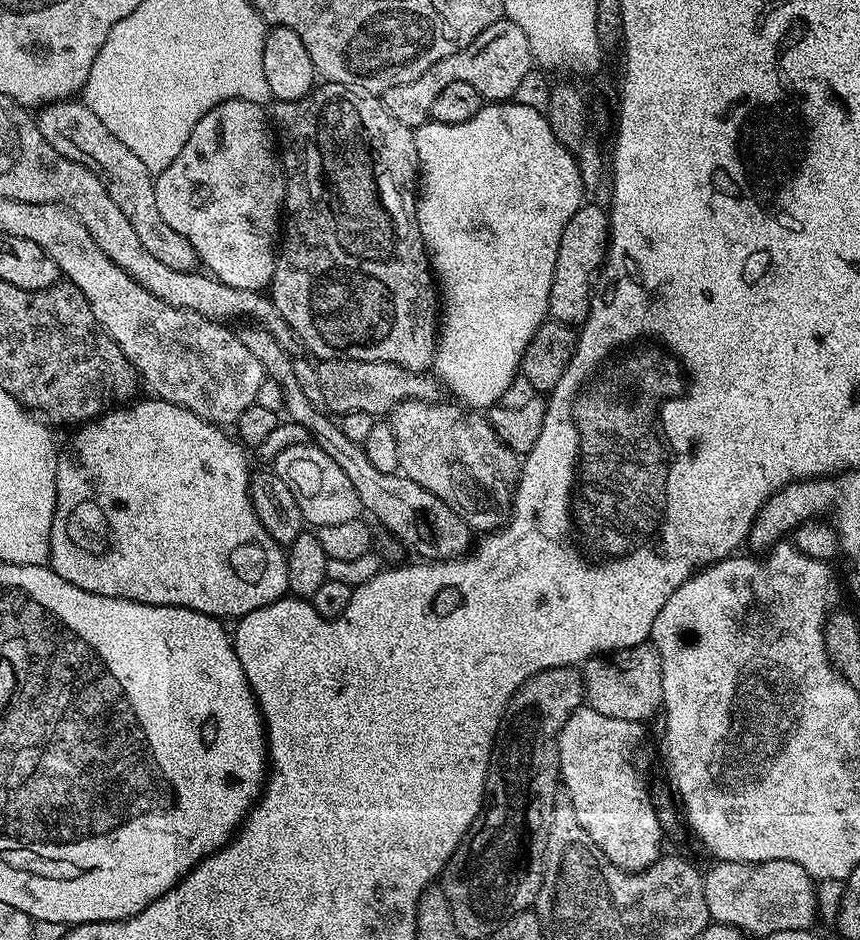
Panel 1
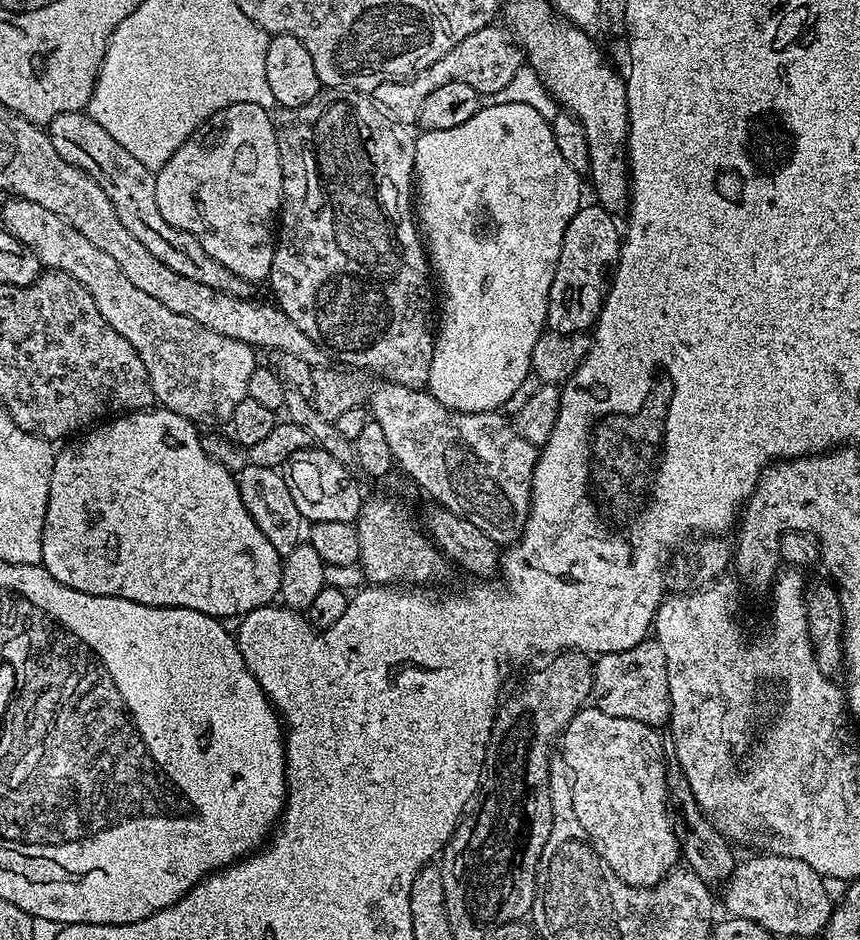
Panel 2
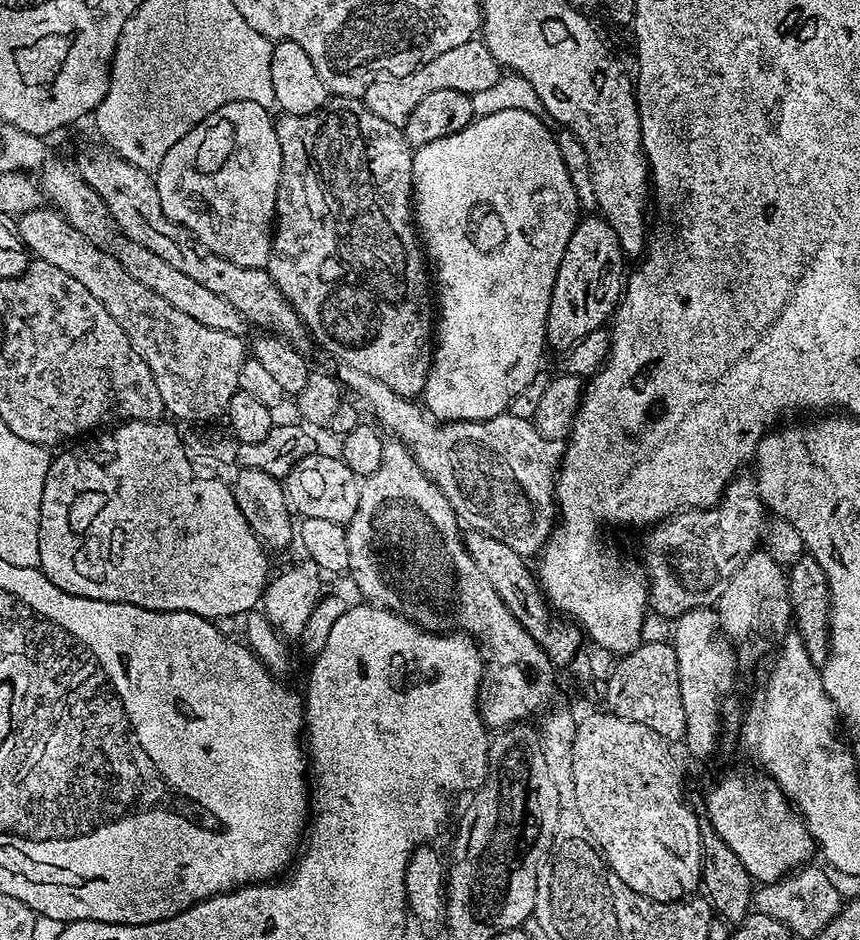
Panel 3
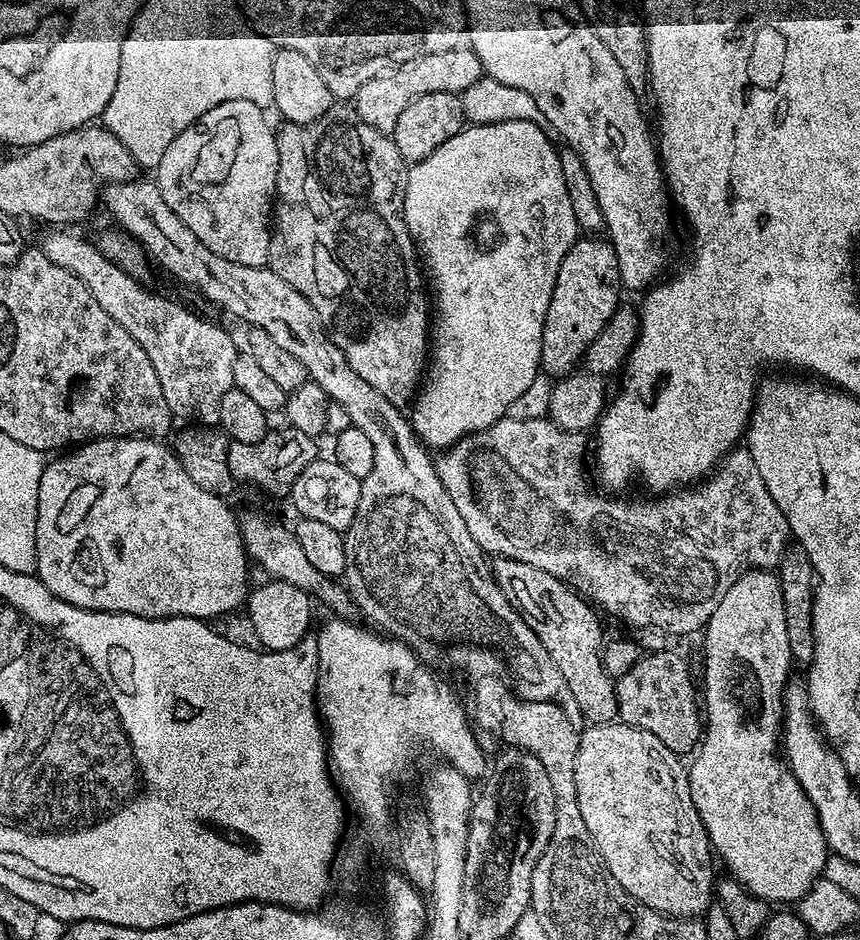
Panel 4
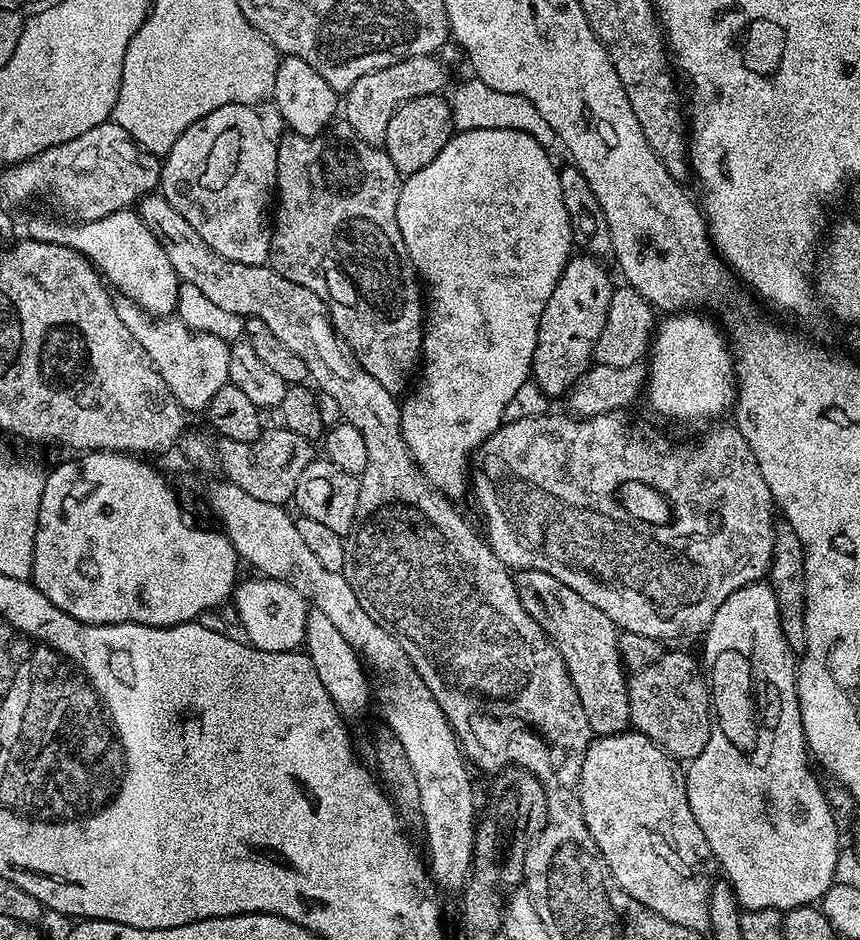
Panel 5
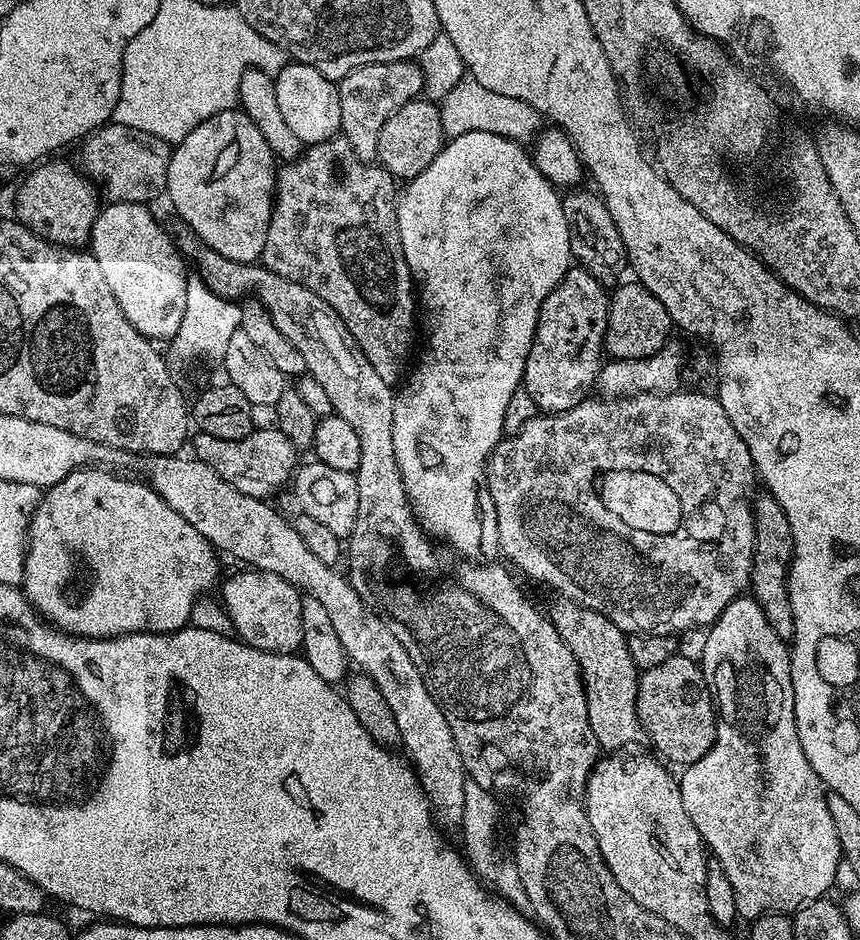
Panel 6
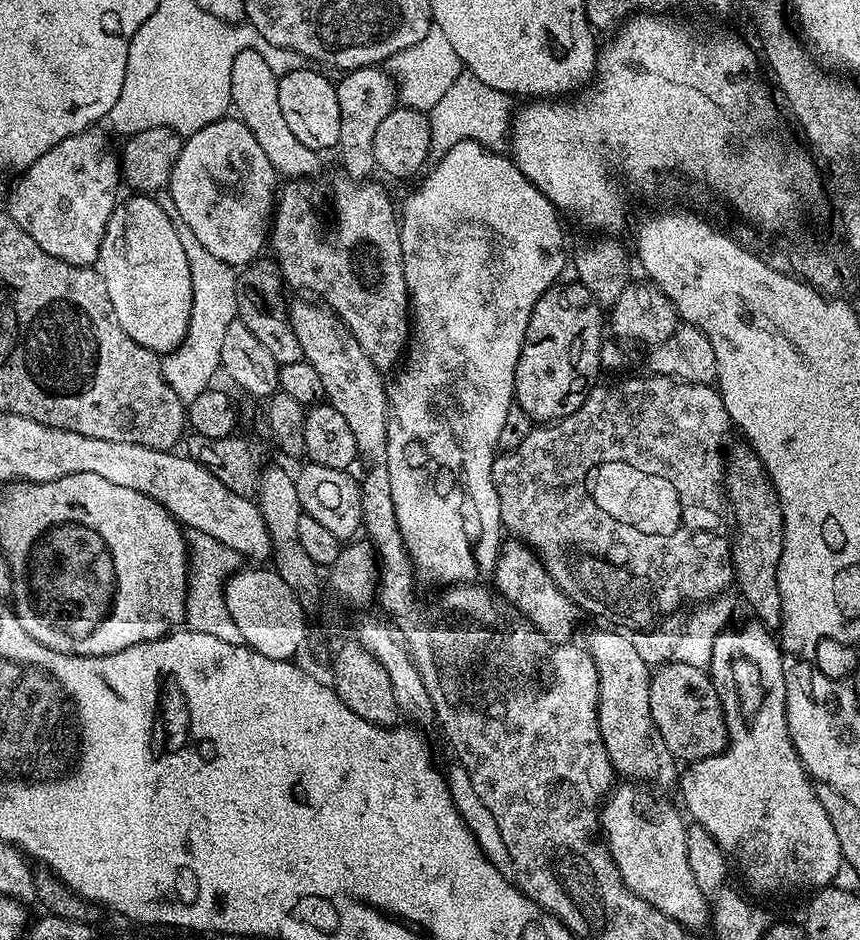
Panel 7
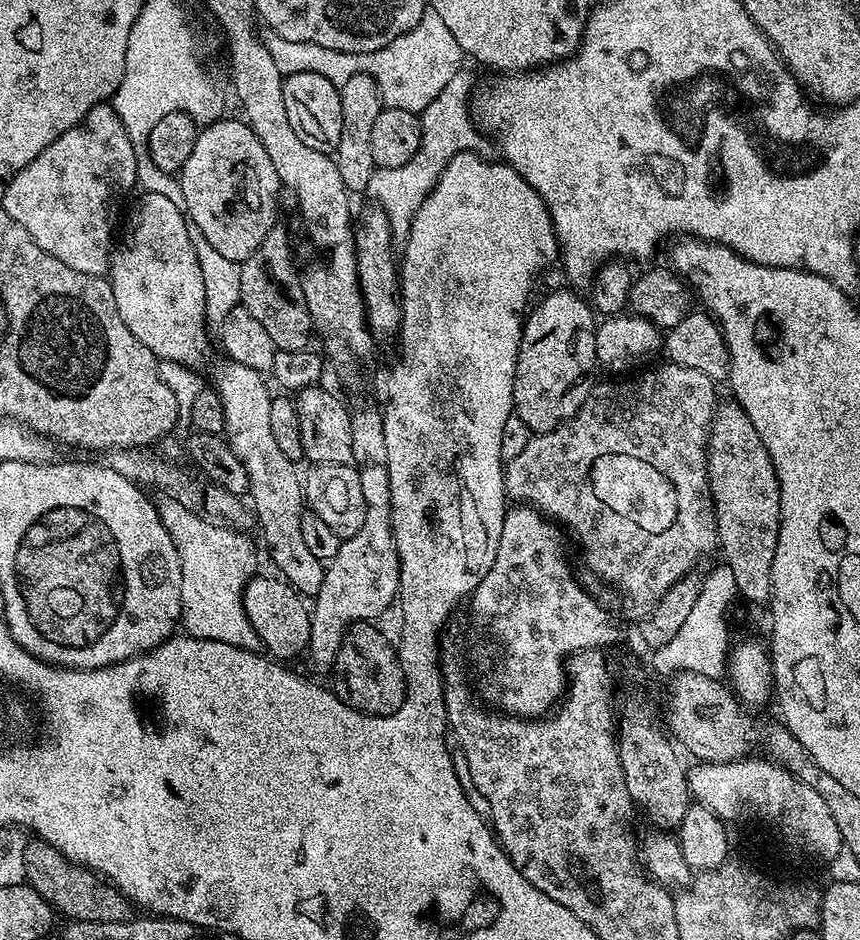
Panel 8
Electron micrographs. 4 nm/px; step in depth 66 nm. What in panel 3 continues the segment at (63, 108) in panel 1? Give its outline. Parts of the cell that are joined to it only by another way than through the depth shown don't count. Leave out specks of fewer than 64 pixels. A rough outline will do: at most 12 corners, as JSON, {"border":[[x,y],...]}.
{"border":[[99,143],[74,167],[116,225],[245,321],[300,315],[267,267],[238,266],[166,218],[153,173]]}

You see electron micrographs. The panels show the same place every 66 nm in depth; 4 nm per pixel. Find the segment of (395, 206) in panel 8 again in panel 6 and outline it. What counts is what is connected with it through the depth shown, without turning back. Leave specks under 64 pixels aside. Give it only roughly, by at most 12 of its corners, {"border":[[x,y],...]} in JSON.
{"border":[[465,78],[439,101],[451,138],[489,132],[527,141],[542,117]]}

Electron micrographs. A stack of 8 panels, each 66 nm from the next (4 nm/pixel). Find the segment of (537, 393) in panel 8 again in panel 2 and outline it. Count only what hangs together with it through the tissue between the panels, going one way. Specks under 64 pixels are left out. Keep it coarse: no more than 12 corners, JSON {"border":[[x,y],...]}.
{"border":[[599,202],[570,218],[547,327],[587,333],[620,257],[617,217]]}

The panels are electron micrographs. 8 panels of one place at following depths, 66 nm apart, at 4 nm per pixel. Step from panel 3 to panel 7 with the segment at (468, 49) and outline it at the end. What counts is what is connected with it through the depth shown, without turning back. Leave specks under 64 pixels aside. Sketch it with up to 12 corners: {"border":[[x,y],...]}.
{"border":[[380,66],[335,81],[338,153],[347,179],[377,171],[374,130],[397,107]]}

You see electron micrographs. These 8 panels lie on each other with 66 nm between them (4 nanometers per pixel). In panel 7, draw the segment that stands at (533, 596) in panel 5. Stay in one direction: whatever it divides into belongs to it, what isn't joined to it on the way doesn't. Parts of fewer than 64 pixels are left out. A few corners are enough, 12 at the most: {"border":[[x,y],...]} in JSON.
{"border":[[600,626],[598,726],[613,769],[660,790],[678,761],[650,718],[653,669]]}

